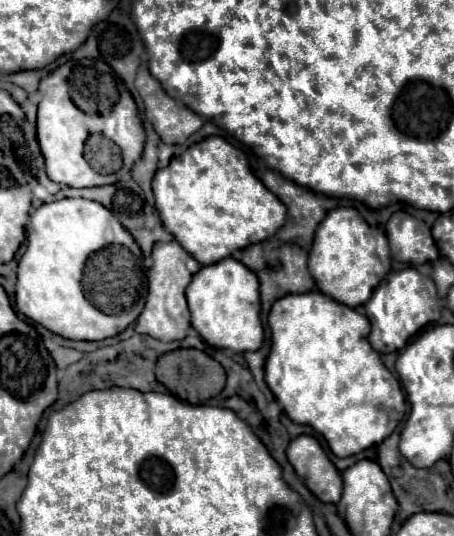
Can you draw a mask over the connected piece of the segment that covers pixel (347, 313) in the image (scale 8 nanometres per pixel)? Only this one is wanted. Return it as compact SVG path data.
M312 290L304 294L288 294L276 300L268 324L272 332L272 348L266 358L266 384L296 424L312 426L322 434L338 458L358 454L392 434L406 414L406 398L398 380L382 364L380 354L370 346L370 320L364 314Z

